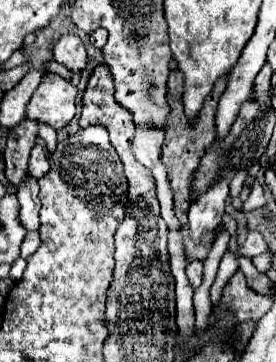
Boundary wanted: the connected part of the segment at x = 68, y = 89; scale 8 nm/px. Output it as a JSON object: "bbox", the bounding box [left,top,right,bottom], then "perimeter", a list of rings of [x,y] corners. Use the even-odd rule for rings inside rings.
{"bbox":[27,73,77,129],"perimeter":[[[47,73],[27,103],[27,117],[63,129],[75,115],[77,89],[69,79]]]}

